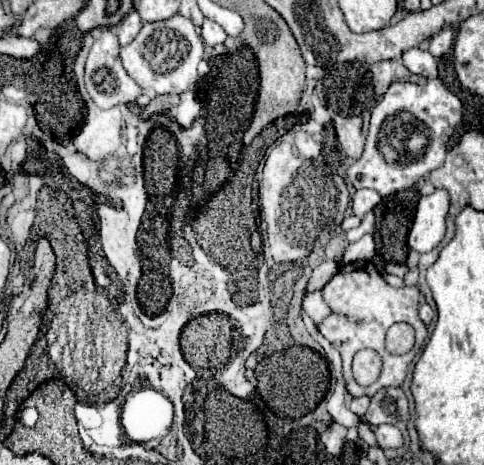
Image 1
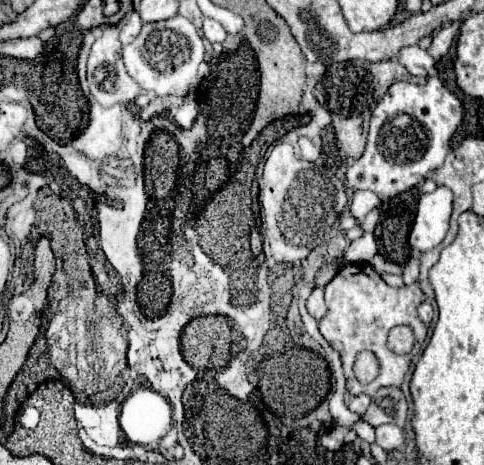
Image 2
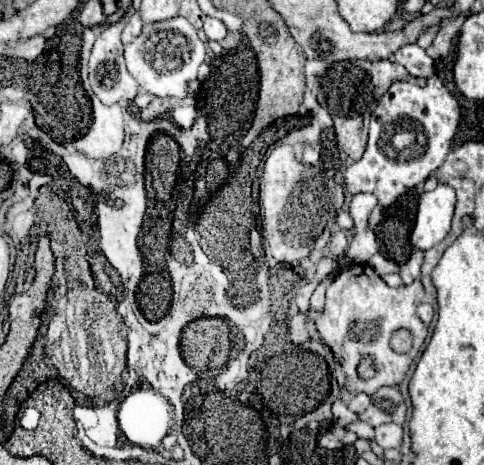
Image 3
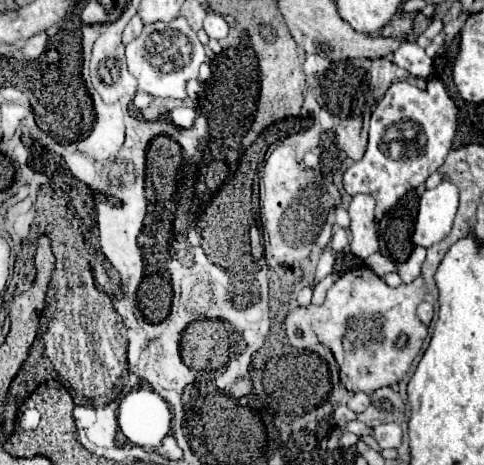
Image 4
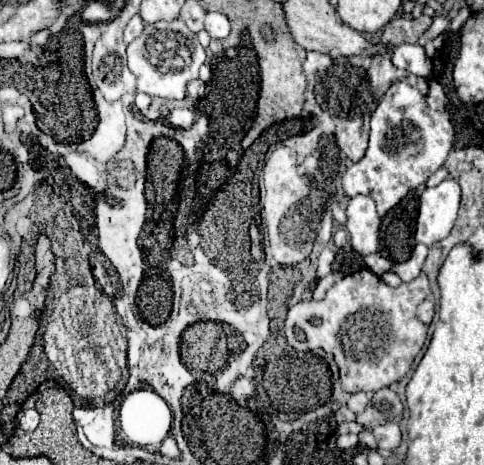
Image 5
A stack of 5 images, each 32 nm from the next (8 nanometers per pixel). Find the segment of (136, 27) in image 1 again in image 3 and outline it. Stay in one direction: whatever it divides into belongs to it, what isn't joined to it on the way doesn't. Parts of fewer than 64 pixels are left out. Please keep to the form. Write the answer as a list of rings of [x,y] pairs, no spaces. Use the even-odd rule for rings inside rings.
[[[132,14],[122,30],[122,44],[130,44],[142,32],[142,20],[138,14]]]

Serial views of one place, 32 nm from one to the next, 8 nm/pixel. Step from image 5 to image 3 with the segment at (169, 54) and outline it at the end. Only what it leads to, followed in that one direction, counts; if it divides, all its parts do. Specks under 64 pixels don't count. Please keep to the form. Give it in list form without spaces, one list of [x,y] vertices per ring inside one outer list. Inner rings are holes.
[[[182,16],[164,22],[152,22],[142,28],[142,34],[124,46],[124,58],[128,72],[136,78],[142,90],[154,96],[186,98],[188,84],[196,80],[198,66],[204,62],[206,46],[198,38],[196,28]]]

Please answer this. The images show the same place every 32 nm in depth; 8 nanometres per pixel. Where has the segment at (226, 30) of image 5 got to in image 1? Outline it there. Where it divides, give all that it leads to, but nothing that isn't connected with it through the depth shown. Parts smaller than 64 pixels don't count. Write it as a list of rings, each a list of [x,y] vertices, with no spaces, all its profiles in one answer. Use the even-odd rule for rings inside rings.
[[[204,20],[202,24],[202,38],[208,46],[216,46],[216,44],[222,44],[226,40],[226,32],[212,20]]]

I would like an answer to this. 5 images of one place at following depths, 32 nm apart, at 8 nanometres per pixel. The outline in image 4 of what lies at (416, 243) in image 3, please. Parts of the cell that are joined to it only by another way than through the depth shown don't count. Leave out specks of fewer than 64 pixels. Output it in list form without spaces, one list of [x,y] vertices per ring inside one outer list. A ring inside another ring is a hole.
[[[440,182],[434,190],[426,190],[420,196],[416,228],[412,242],[422,248],[444,240],[450,234],[454,214],[458,208],[458,188],[450,182]]]

